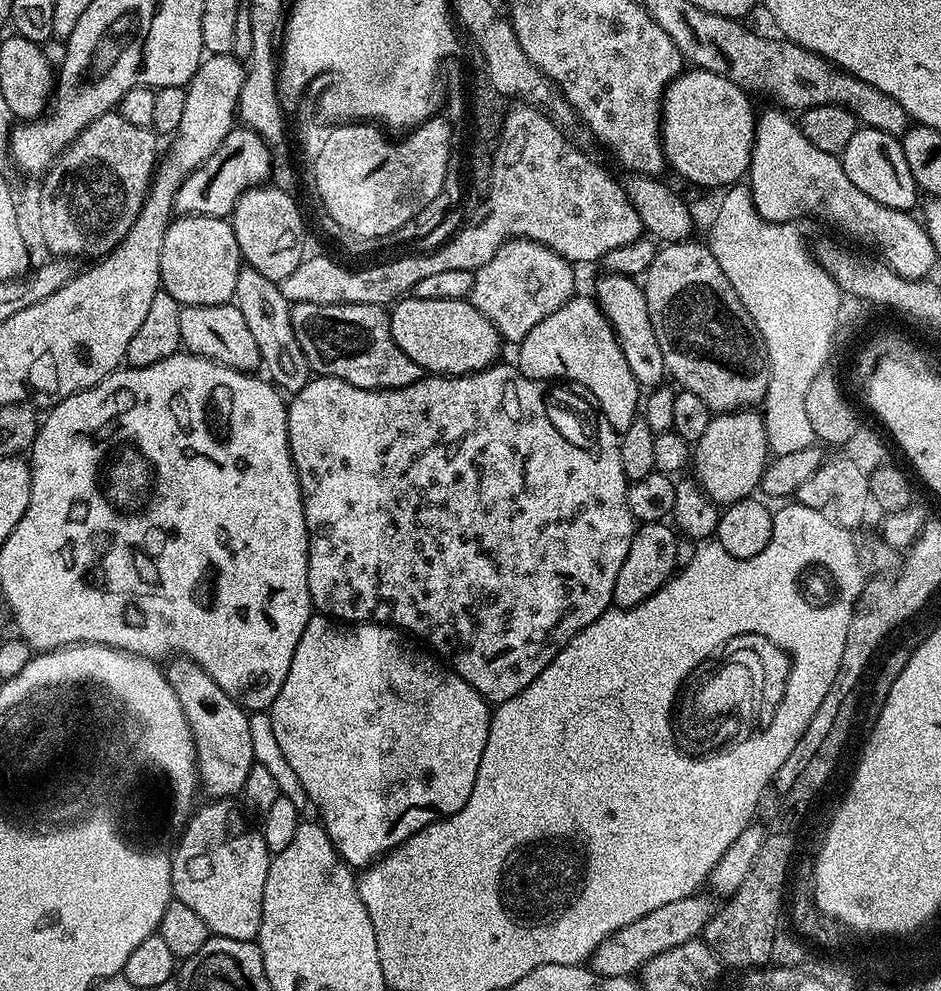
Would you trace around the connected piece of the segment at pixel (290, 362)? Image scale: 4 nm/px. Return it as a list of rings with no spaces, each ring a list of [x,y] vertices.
[[[241,267],[237,276],[234,303],[238,310],[242,310],[242,318],[246,318],[246,326],[250,326],[254,342],[258,342],[263,367],[268,367],[267,379],[277,389],[288,394],[302,390],[302,386],[306,386],[310,379],[310,369],[296,342],[290,301],[280,293],[279,283],[270,278],[262,278],[258,270]]]

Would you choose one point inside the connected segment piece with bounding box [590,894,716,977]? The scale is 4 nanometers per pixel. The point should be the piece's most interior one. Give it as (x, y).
(669, 926)

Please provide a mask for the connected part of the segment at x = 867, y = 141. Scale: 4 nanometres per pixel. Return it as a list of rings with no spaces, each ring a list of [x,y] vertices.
[[[857,127],[854,135],[845,142],[838,159],[846,178],[850,178],[850,182],[854,182],[862,194],[870,194],[874,202],[882,202],[882,206],[901,210],[913,207],[911,204],[915,196],[918,196],[918,190],[909,179],[910,166],[904,164],[906,154],[893,133],[884,132],[880,128]]]

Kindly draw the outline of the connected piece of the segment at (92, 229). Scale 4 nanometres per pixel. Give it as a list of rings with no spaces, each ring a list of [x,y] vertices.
[[[113,110],[89,122],[86,130],[80,132],[80,137],[78,137],[77,140],[73,140],[72,143],[53,160],[47,172],[43,173],[41,180],[44,181],[40,184],[40,236],[44,239],[45,246],[52,251],[51,255],[53,257],[77,258],[76,256],[92,256],[91,258],[99,258],[108,255],[113,248],[118,247],[118,245],[123,242],[124,235],[128,233],[130,226],[134,226],[134,222],[140,213],[140,207],[144,205],[145,195],[150,187],[154,171],[158,166],[156,139],[158,139],[157,133],[153,131],[152,128],[134,126],[134,122],[126,122],[126,118],[122,118],[119,111]]]

